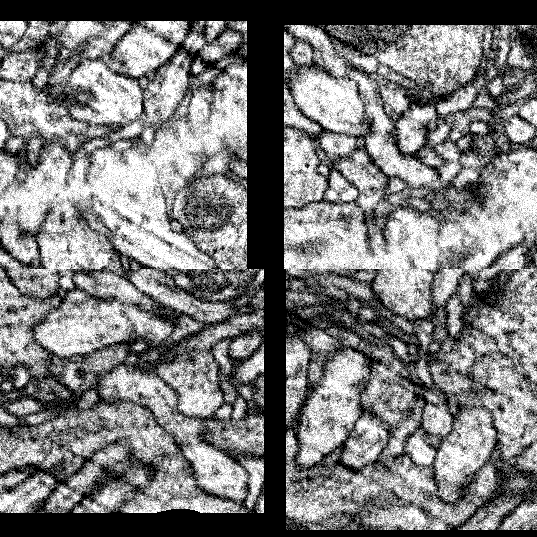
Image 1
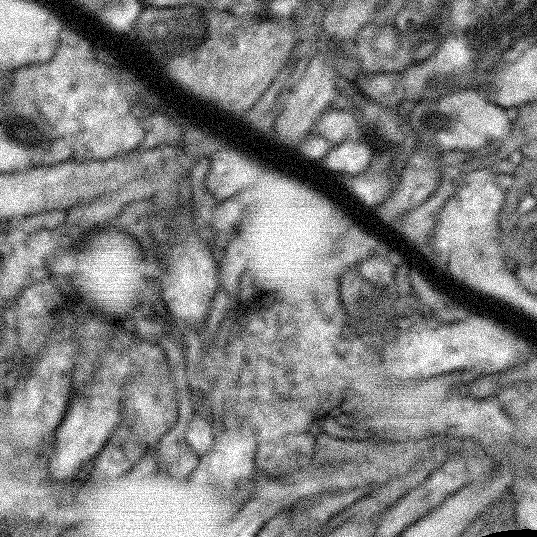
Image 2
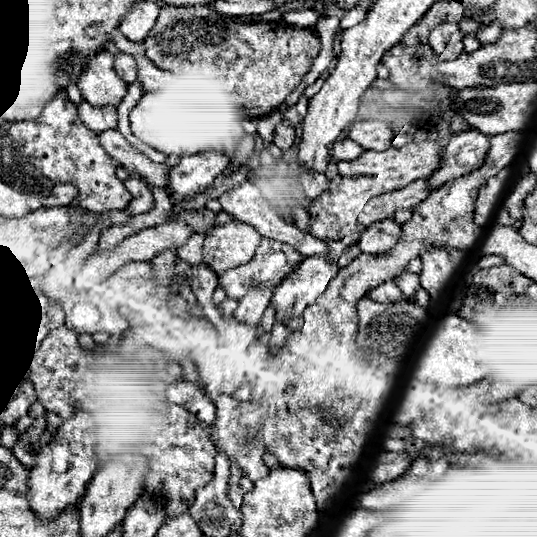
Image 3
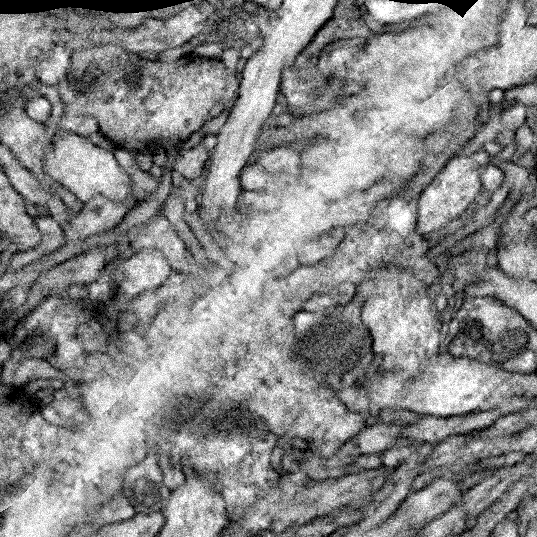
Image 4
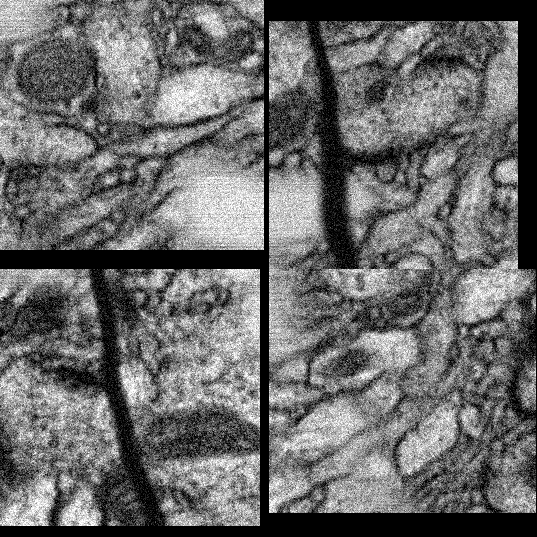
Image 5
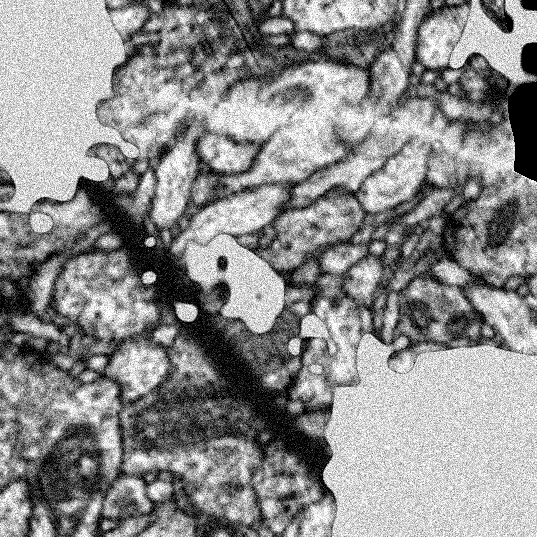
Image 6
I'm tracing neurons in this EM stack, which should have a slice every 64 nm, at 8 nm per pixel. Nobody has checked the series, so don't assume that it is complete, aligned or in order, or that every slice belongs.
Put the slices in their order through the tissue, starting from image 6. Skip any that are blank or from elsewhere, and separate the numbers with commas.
6, 5, 4, 3, 2, 1

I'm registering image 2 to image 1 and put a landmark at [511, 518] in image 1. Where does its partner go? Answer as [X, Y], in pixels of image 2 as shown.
[268, 530]

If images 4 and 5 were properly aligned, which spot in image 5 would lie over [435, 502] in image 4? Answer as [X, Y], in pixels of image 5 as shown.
[175, 213]

